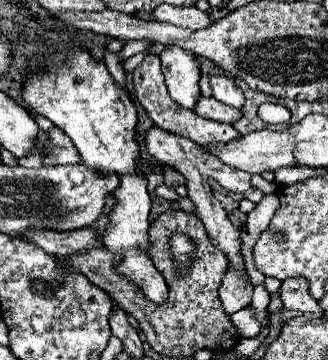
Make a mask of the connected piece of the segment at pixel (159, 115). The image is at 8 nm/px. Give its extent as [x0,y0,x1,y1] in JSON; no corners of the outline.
[132,54,240,148]

